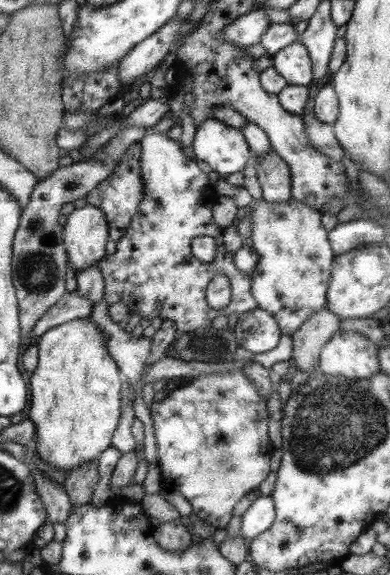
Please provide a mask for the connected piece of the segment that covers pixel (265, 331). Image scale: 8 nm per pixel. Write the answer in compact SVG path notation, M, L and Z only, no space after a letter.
M259 307L238 315L234 333L238 346L253 354L263 354L273 350L282 335L279 324L272 313Z

